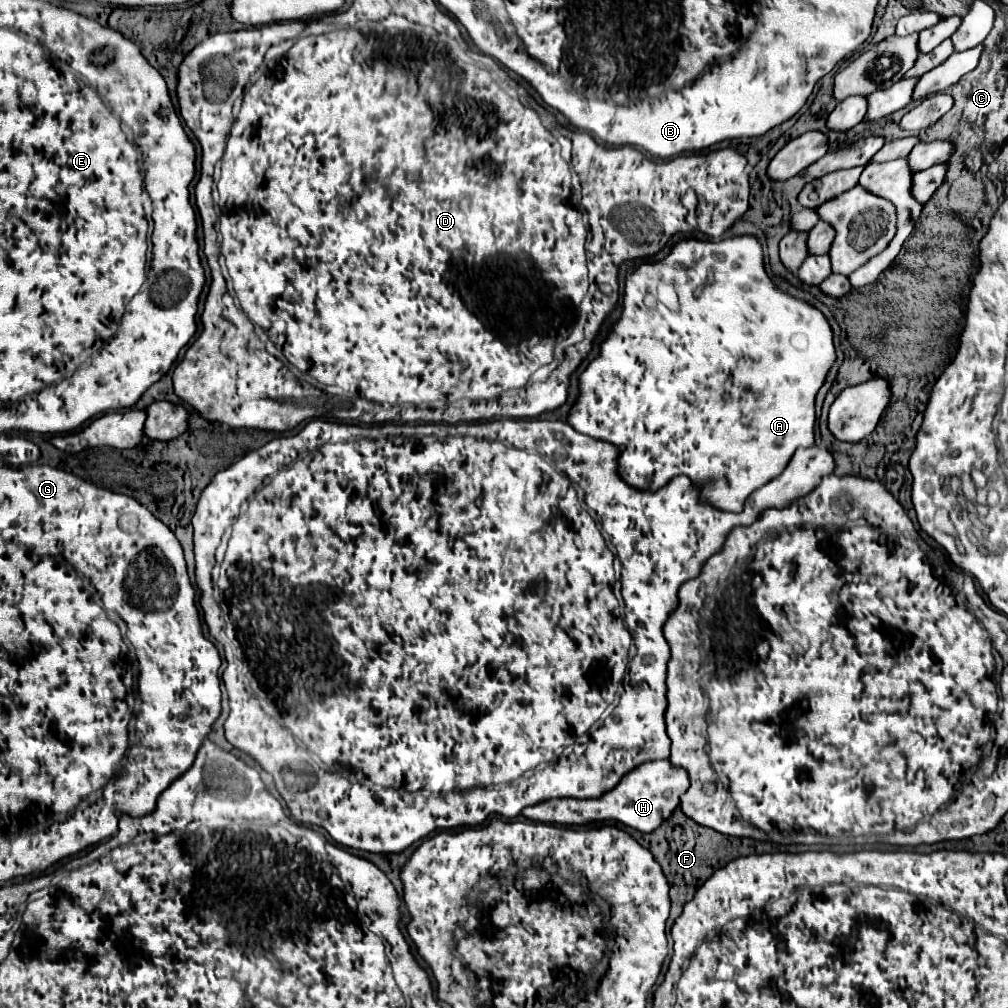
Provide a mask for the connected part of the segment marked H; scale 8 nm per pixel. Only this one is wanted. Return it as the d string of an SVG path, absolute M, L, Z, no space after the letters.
M669 759L643 763L641 767L629 771L611 791L605 791L599 799L549 799L527 807L523 815L541 823L563 823L563 825L583 825L591 821L619 821L627 827L639 829L643 833L655 831L679 805L683 791L689 787L689 775L683 767L675 767Z

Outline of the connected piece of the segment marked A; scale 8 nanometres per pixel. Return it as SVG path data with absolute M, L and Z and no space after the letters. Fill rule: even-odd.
M733 235L733 237L723 239L723 241L721 241L721 239L719 239L719 241L715 241L715 239L695 239L695 237L677 241L677 243L671 247L671 251L669 251L669 255L667 255L665 259L655 263L643 262L637 268L635 267L633 272L627 275L622 306L622 315L619 317L619 321L611 325L611 331L609 331L607 339L603 339L601 345L599 345L599 355L597 355L597 357L587 365L587 369L579 375L579 395L577 395L577 401L573 403L573 407L571 407L569 415L567 415L567 423L569 423L573 429L577 429L579 433L585 433L585 435L589 435L589 437L593 437L593 439L601 439L601 441L613 443L615 447L621 447L619 457L617 457L617 465L621 465L621 467L617 467L617 471L619 471L621 479L623 479L625 483L629 483L631 487L635 487L635 489L639 489L639 491L659 491L659 489L661 489L663 485L667 485L675 475L687 475L687 477L691 479L691 483L701 489L701 493L699 493L699 501L701 501L701 503L709 503L709 505L713 505L715 509L721 509L721 511L741 513L745 499L747 499L753 491L757 491L759 487L767 485L769 479L775 479L777 475L781 475L781 471L787 467L787 463L789 463L789 459L791 459L791 455L795 453L797 447L809 447L809 445L815 443L815 409L813 409L813 407L815 407L815 395L817 395L817 391L821 389L821 385L825 383L825 377L827 377L827 373L831 371L831 367L833 367L833 363L835 363L835 359L837 359L837 353L835 353L835 349L833 349L833 345L831 345L831 343L833 343L833 329L831 329L829 321L825 319L825 315L823 315L819 309L815 309L815 307L809 305L807 301L795 299L795 295L789 295L787 291L783 291L783 289L775 283L775 279L767 275L767 271L765 271L765 259L763 259L763 247L761 247L761 243L759 243L759 239L757 239L755 235ZM661 283L663 283L663 285L669 285L669 287L671 287L671 283L673 283L673 289L675 289L675 293L677 293L677 297L679 297L679 309L677 309L677 311L671 311L667 305L663 305L663 303L659 303L659 301L657 301L655 307L649 305L649 303L651 303L649 299L653 299L653 297L647 297L647 293L657 293L657 289L661 289L661 287L659 287Z

